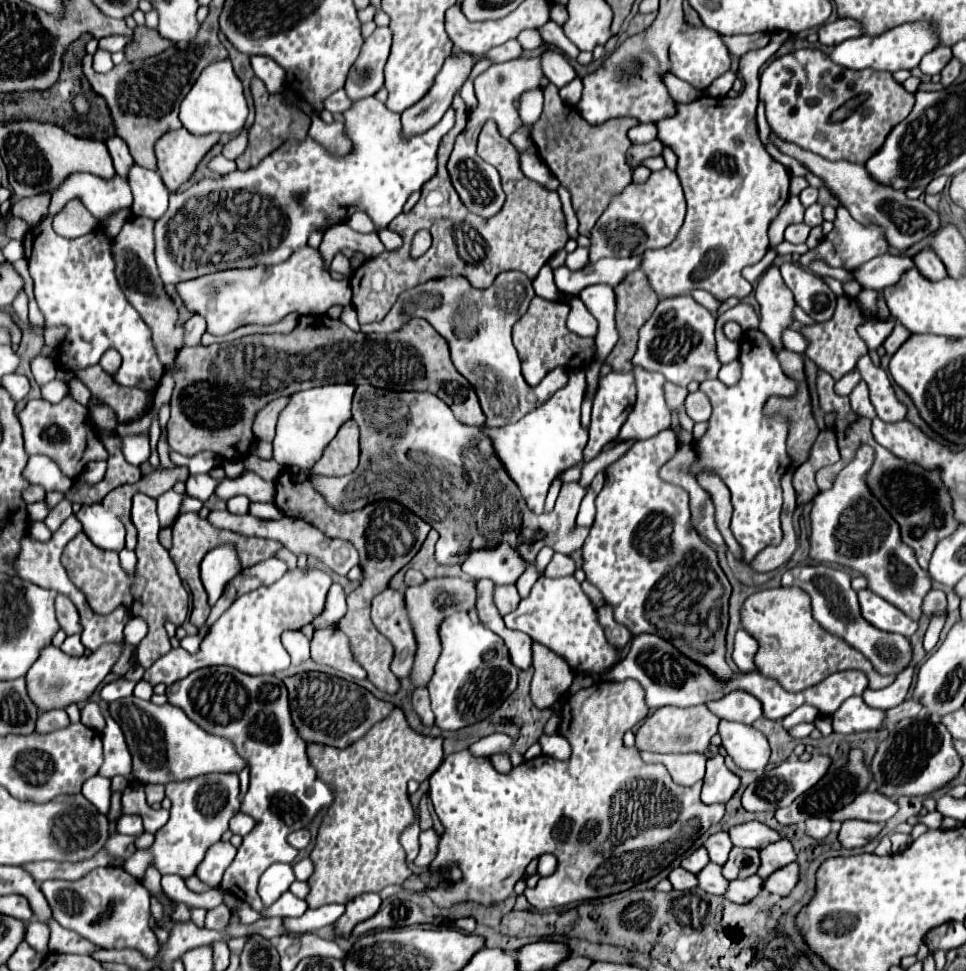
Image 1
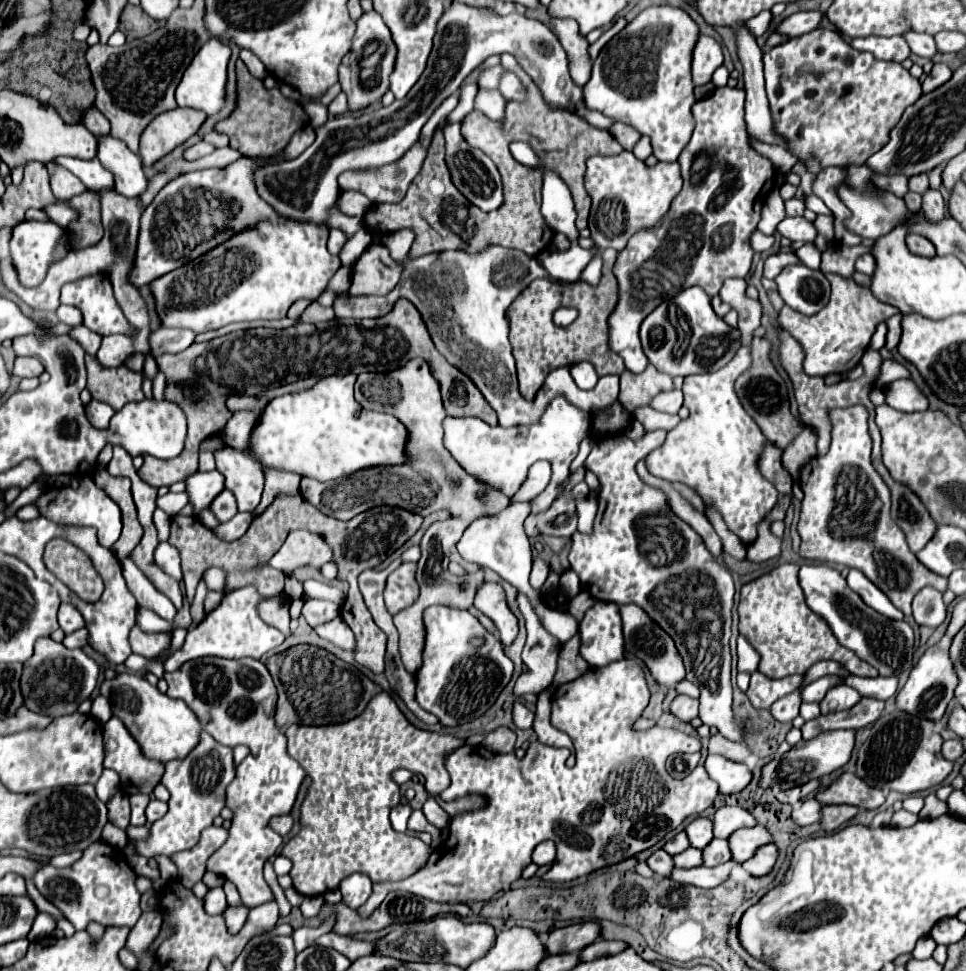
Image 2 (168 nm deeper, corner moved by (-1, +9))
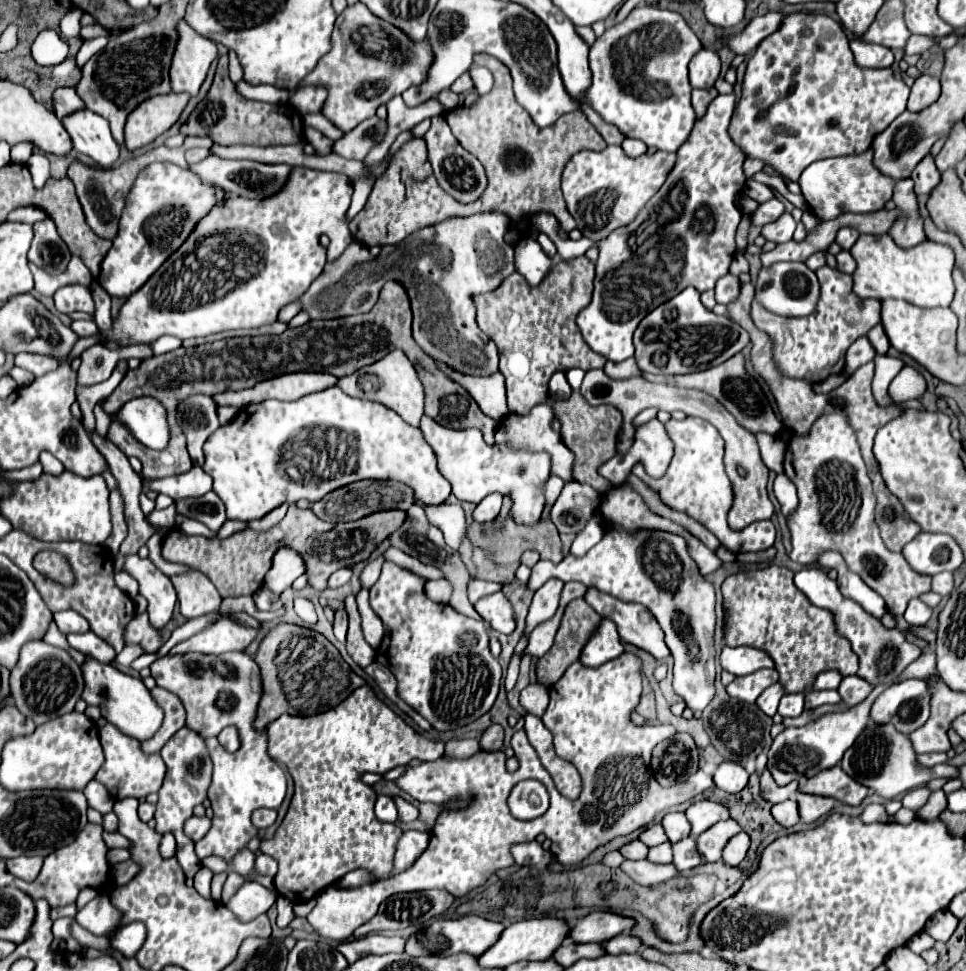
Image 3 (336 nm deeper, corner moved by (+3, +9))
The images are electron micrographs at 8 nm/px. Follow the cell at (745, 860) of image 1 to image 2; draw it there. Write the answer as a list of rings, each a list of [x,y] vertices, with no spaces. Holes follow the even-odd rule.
[[[714,839],[702,853],[704,853],[704,865],[706,867],[716,867],[716,865],[730,861],[728,839]]]

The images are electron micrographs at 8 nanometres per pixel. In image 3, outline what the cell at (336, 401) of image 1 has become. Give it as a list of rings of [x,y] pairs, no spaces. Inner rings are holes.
[[[338,385],[318,393],[304,395],[302,399],[290,401],[290,403],[270,399],[270,401],[242,407],[228,425],[218,427],[206,439],[204,457],[206,461],[202,469],[214,479],[214,493],[226,505],[226,517],[232,521],[262,519],[266,513],[280,507],[282,503],[292,505],[298,499],[320,501],[326,493],[362,479],[390,479],[390,481],[404,483],[414,491],[414,497],[422,499],[428,505],[440,505],[452,493],[450,483],[438,473],[436,455],[430,449],[430,445],[424,441],[420,429],[410,427],[392,409],[376,401],[364,401],[364,399],[346,395]]]

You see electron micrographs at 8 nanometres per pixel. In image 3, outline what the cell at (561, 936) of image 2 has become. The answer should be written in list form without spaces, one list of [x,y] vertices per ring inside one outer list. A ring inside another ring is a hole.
[[[594,911],[572,927],[570,939],[576,943],[604,943],[624,933],[626,929],[632,929],[634,923],[636,921],[632,917],[606,913],[606,911]]]

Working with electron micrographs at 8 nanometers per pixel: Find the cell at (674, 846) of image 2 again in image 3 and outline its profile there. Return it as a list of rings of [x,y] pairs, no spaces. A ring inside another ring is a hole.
[[[654,823],[654,825],[646,827],[646,829],[638,835],[638,839],[640,839],[644,845],[648,845],[648,847],[652,847],[652,845],[660,845],[660,843],[668,841],[660,823]]]

